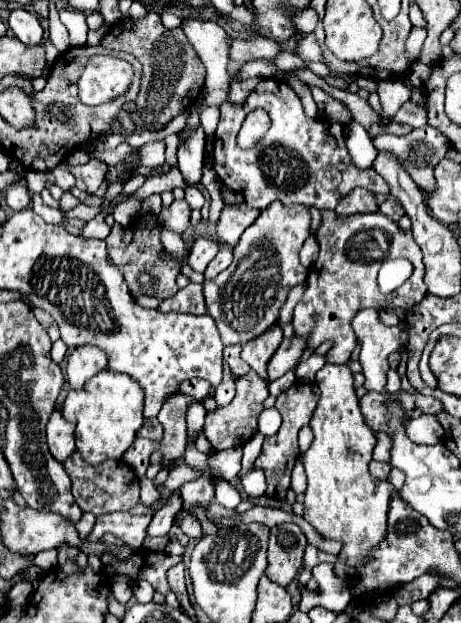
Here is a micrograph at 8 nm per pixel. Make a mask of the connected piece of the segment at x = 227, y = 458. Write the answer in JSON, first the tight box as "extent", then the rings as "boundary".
{"extent":[208,448,242,482],"boundary":[[[240,448],[222,450],[222,452],[216,452],[214,456],[208,458],[210,470],[218,472],[228,482],[236,480],[238,472],[240,472],[240,460],[242,460],[242,450]]]}

